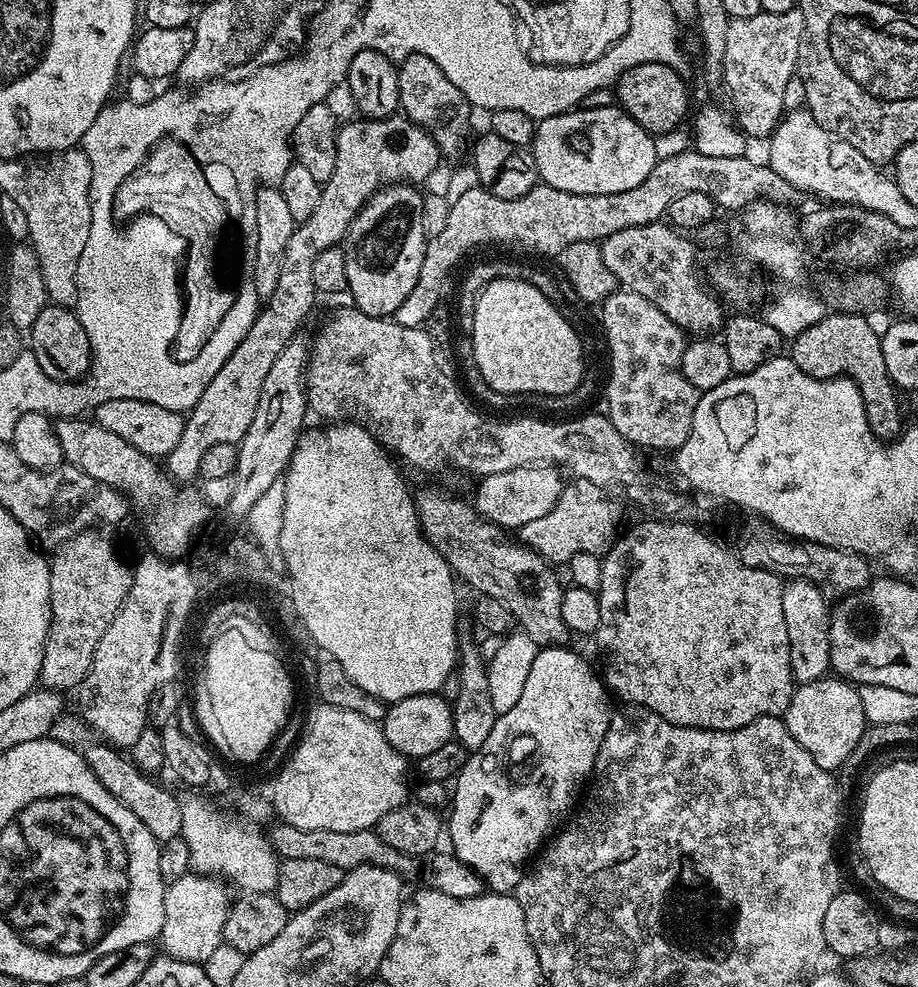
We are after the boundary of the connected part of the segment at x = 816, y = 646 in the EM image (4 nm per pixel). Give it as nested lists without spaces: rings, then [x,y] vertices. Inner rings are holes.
[[[799,578],[789,580],[792,581],[787,581],[782,590],[782,614],[786,617],[786,634],[790,638],[792,678],[797,685],[809,684],[825,679],[832,666],[828,637],[830,604],[816,584]]]

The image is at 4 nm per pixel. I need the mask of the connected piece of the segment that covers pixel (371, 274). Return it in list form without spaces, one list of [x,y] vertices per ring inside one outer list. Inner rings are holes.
[[[401,182],[380,189],[363,210],[350,222],[342,241],[346,258],[346,289],[352,295],[351,303],[368,316],[395,317],[398,306],[406,302],[418,270],[422,270],[426,229],[422,192],[419,187]]]

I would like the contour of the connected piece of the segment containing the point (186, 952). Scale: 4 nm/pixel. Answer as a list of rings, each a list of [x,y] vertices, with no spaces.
[[[189,874],[171,881],[164,890],[164,921],[158,930],[158,940],[164,943],[163,950],[169,957],[181,960],[184,963],[203,965],[210,958],[214,950],[222,943],[224,927],[230,907],[228,900],[229,885],[223,879],[214,875]]]

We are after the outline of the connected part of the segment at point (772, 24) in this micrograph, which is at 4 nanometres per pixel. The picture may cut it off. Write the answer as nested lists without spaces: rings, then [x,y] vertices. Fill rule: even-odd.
[[[799,7],[786,14],[759,12],[750,18],[729,19],[724,55],[724,82],[736,107],[734,124],[744,133],[760,142],[767,141],[785,115],[782,94],[786,82],[796,74],[796,59],[802,42],[802,14]]]

